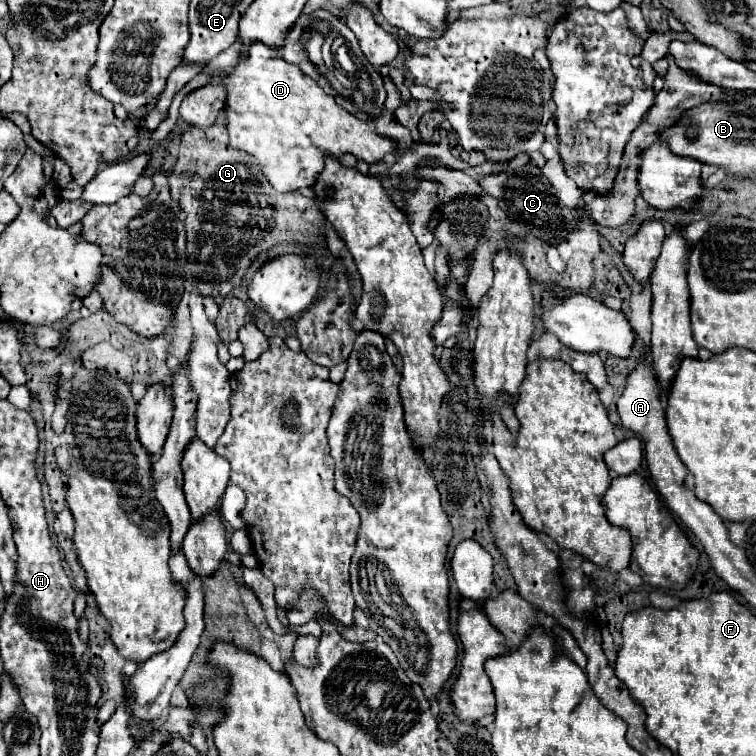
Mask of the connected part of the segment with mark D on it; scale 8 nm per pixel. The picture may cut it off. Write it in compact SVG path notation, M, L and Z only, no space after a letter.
M253 42L245 54L229 74L211 78L209 84L223 84L227 90L225 116L231 146L251 154L277 192L311 186L317 172L323 170L325 154L343 156L351 152L367 164L395 154L395 144L389 138L379 136L373 124L351 116L315 80L295 64L285 62L275 48Z

